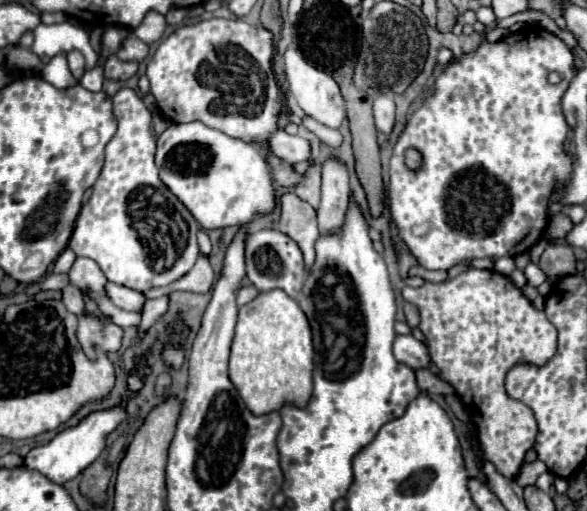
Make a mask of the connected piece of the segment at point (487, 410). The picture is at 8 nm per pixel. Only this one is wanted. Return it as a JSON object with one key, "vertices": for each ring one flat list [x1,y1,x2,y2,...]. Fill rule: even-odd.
{"vertices":[[468,269,442,283,424,281,424,285,418,289,404,287,402,297,404,301,418,307,418,329,424,333,428,341,428,351,438,367,438,377,456,389,456,395,460,397,470,421,476,427,484,459,490,461,502,477,514,479,516,473,520,473,526,451,534,445,538,429,532,409,508,397,504,389,504,377,508,369,516,365,546,365,554,357,558,347,556,327,546,319,544,311,538,311,528,301,528,297,510,281,510,277,486,269]]}

